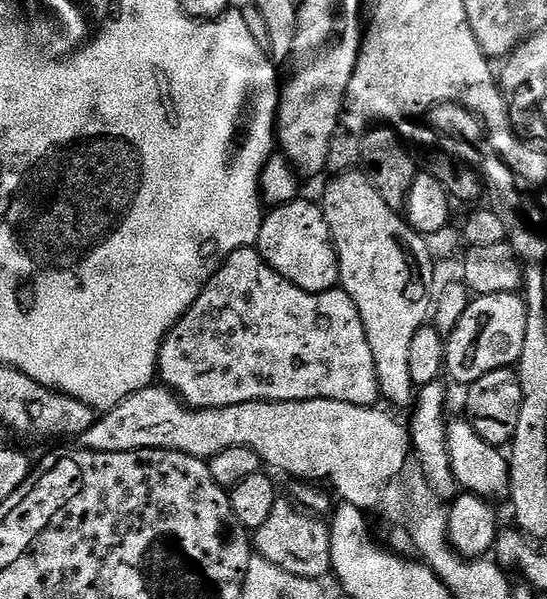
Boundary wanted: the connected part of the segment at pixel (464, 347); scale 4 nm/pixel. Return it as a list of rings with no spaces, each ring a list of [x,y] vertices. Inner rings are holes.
[[[520,293],[483,294],[474,297],[459,316],[459,324],[445,338],[445,370],[455,381],[468,384],[495,372],[495,368],[516,367],[527,336],[527,308]]]

